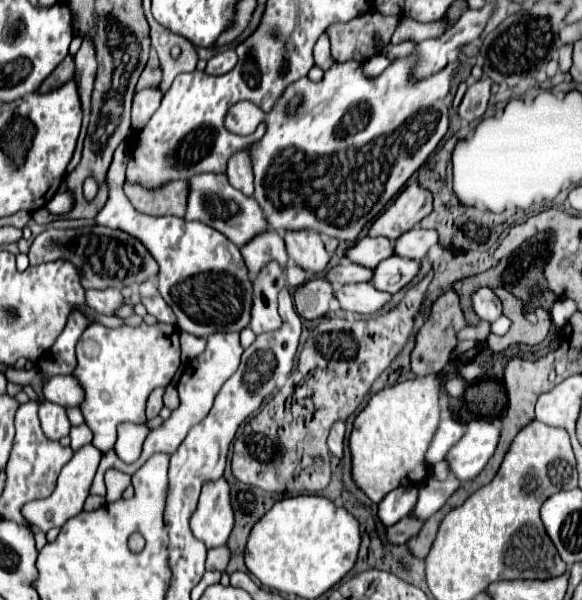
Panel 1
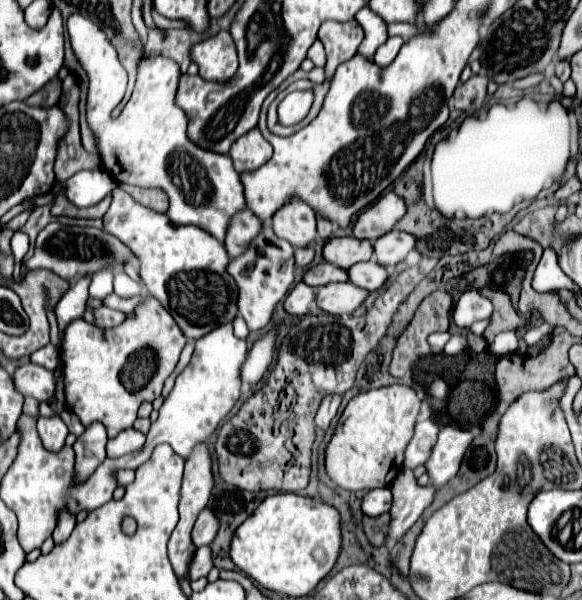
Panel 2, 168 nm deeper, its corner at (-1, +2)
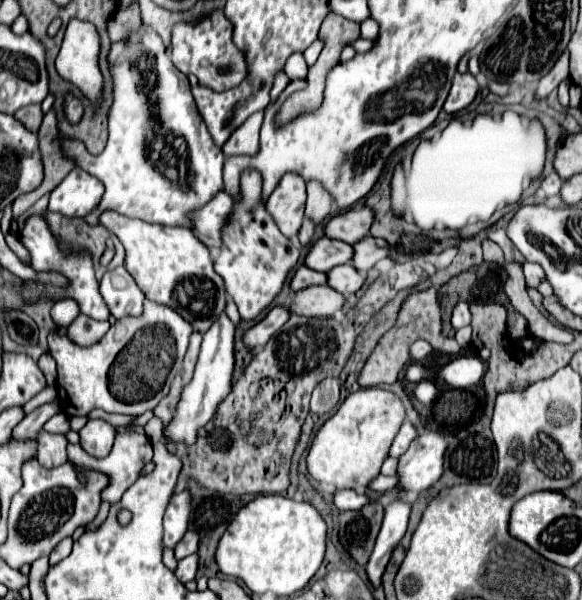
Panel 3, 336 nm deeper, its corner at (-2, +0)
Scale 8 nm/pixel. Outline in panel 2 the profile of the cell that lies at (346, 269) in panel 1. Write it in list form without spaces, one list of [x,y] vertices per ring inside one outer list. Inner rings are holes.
[[[319,262],[315,266],[311,266],[305,274],[303,274],[303,282],[311,288],[323,286],[323,284],[331,284],[331,282],[347,282],[347,270],[341,270],[333,264],[327,262]]]

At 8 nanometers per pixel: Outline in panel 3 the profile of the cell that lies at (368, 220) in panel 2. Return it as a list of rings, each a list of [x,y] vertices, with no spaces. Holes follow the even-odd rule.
[[[354,206],[346,210],[344,214],[334,216],[324,226],[324,232],[328,238],[336,238],[336,240],[354,244],[368,236],[372,224],[374,224],[374,210],[368,210],[368,206]]]

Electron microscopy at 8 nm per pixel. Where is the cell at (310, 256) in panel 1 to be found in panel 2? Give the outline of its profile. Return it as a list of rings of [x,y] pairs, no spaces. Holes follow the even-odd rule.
[[[291,196],[275,214],[273,230],[283,240],[289,240],[297,248],[305,248],[315,240],[315,212],[297,196]]]

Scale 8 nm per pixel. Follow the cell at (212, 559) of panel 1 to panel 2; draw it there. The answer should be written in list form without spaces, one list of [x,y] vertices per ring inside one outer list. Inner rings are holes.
[[[201,546],[197,548],[191,566],[189,566],[189,580],[197,580],[201,576],[207,576],[207,572],[213,568],[211,562],[211,554],[209,554],[209,546]]]

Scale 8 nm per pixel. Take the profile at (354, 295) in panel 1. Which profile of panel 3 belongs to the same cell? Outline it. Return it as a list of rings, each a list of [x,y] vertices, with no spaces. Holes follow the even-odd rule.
[[[310,286],[306,290],[296,292],[296,298],[290,302],[290,312],[300,316],[318,316],[328,318],[334,316],[334,312],[342,310],[346,302],[346,296],[338,294],[336,290],[330,290],[330,286]]]

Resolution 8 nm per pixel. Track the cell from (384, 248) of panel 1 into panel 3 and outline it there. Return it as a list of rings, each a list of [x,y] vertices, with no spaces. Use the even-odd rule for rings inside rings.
[[[324,236],[312,244],[306,256],[306,266],[318,272],[330,272],[334,266],[348,264],[352,256],[354,256],[354,248],[350,244]]]

